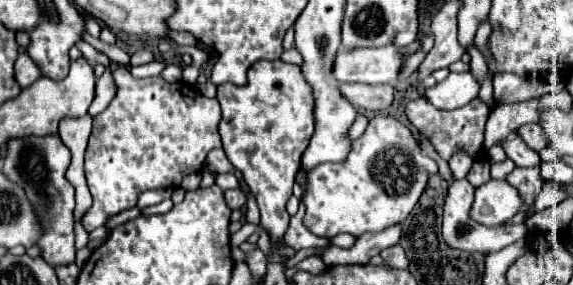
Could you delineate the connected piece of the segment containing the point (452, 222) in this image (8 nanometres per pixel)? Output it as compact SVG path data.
M460 179L460 181L454 181L448 189L448 197L446 197L446 203L444 203L444 223L442 223L442 235L446 239L446 243L454 249L460 249L460 251L470 251L470 253L484 253L484 251L500 251L512 243L516 243L518 239L522 239L528 229L526 225L500 225L500 227L486 227L486 225L480 225L476 221L470 221L468 217L468 211L472 207L472 201L474 201L474 191L476 187L468 181L468 179Z

